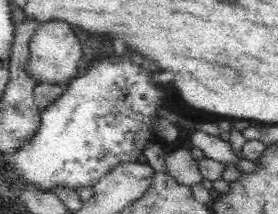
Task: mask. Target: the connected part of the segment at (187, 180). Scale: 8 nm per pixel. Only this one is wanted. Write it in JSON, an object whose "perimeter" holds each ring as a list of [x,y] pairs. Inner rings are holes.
{"perimeter":[[[187,149],[166,154],[165,166],[169,175],[189,188],[201,184],[205,179],[200,175],[198,160],[193,158],[191,151]]]}

